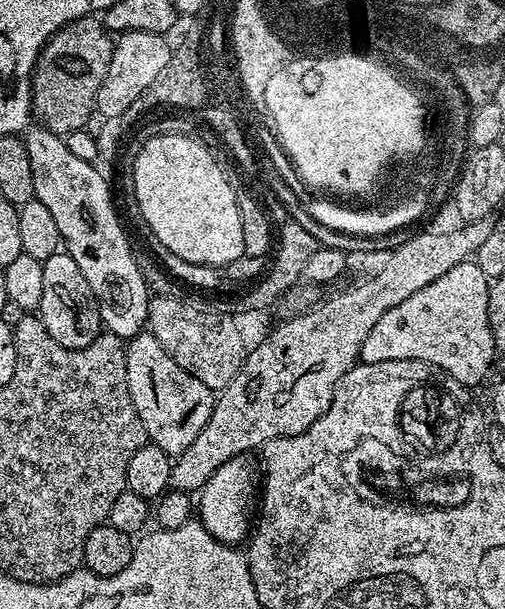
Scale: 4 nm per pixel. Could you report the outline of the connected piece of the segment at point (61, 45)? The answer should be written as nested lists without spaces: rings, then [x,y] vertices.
[[[95,16],[63,25],[44,44],[32,72],[32,111],[43,128],[61,135],[85,128],[91,113],[96,111],[98,91],[110,67],[113,44],[113,34]]]

